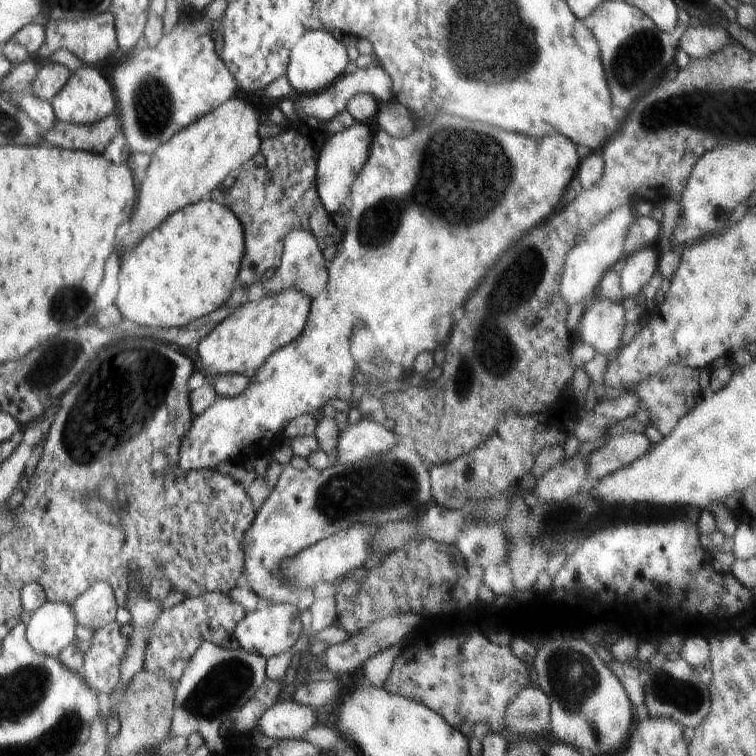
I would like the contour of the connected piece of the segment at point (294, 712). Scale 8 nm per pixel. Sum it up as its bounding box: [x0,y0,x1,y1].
[258,694,316,740]

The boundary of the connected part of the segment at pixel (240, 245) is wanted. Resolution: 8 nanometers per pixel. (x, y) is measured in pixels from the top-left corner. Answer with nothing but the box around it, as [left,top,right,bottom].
[116,199,244,328]

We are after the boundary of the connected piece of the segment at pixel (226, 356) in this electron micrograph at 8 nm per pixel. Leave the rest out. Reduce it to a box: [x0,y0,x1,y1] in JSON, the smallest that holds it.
[197,288,312,381]

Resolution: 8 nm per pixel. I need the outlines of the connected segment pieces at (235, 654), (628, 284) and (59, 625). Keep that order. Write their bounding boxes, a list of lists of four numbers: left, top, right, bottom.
[[166,641,267,754],[619,247,657,299],[25,600,79,657]]

